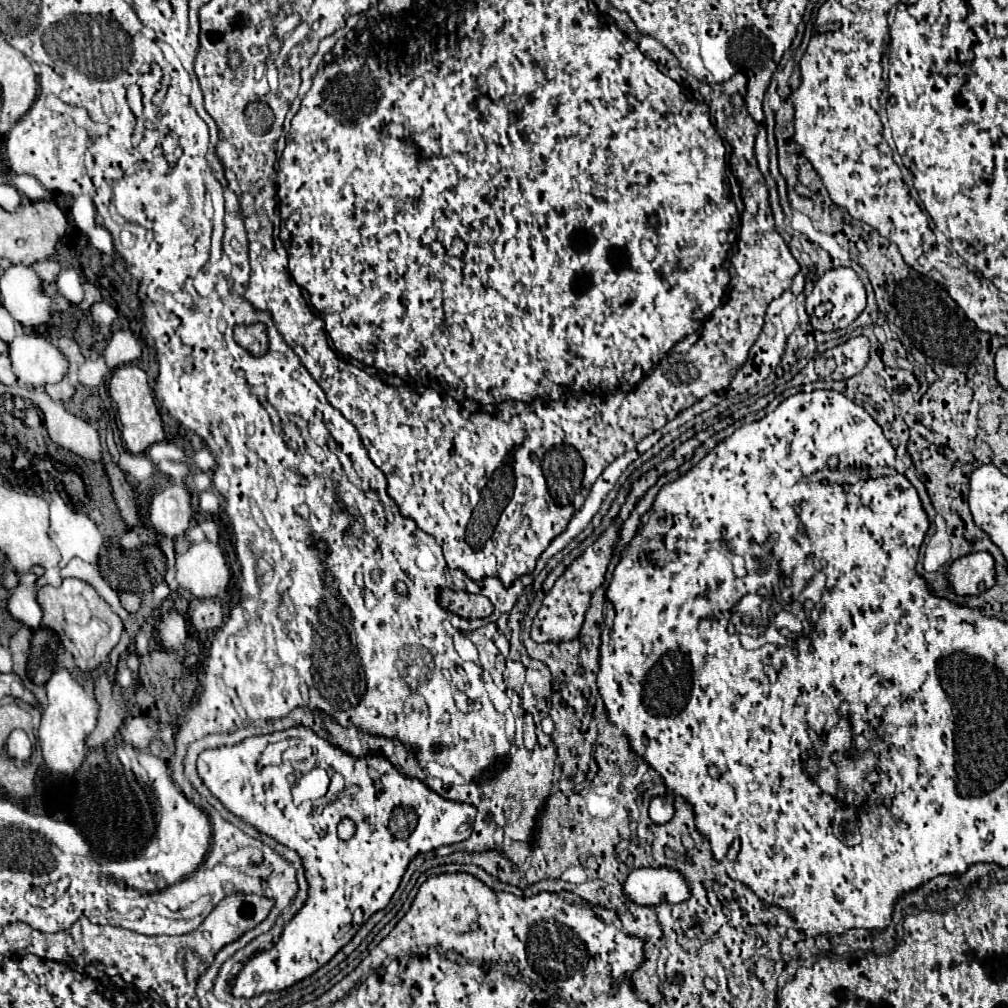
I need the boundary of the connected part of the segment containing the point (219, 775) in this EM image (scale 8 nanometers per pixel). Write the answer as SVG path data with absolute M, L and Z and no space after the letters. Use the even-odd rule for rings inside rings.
M302 727L272 735L254 735L232 747L208 749L198 757L198 775L230 813L254 825L260 833L294 849L302 857L310 885L308 901L284 927L280 941L270 951L254 955L238 973L232 995L244 999L288 989L316 973L356 935L360 927L354 925L356 911L362 911L362 919L366 921L376 911L384 909L398 889L408 863L418 853L428 853L442 845L454 845L468 839L476 817L472 805L458 805L442 799L418 779L408 779L398 773L382 755L376 753L364 759L346 757L346 753L334 749L334 745ZM282 739L298 739L300 743L284 751L280 767L258 771L256 763L266 745ZM294 765L300 765L304 771L322 767L328 777L334 773L344 777L344 789L334 803L326 805L324 815L314 815L312 805L294 805L290 793L296 771ZM370 767L380 773L380 789L376 789L368 775ZM344 817L352 819L356 825L356 833L350 841L338 839L336 833L336 821Z

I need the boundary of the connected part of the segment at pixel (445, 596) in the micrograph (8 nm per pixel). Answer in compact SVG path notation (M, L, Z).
M442 589L438 593L438 603L442 609L452 611L460 615L462 619L482 619L492 615L492 603L482 597L482 595L470 595L464 591L452 591L452 589Z

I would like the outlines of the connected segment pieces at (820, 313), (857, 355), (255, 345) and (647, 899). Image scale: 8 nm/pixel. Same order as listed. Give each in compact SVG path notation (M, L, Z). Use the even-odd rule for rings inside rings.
M838 267L824 273L814 291L806 297L806 311L810 315L810 323L818 331L836 331L848 327L866 307L866 289L860 277L850 267Z
M864 335L852 337L846 343L834 347L834 349L828 349L826 357L836 361L832 379L848 379L848 377L860 373L868 363L868 351L870 351L870 341Z
M238 325L234 329L234 341L252 355L264 355L268 351L268 335L264 325Z
M634 869L626 883L624 895L628 901L644 907L656 907L660 903L682 903L690 897L686 881L674 869Z

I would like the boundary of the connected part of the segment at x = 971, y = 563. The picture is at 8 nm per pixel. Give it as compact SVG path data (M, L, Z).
M986 551L960 557L950 565L948 577L958 595L978 595L988 591L996 583L994 557Z

